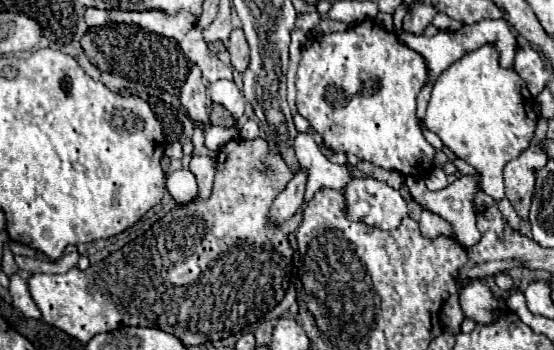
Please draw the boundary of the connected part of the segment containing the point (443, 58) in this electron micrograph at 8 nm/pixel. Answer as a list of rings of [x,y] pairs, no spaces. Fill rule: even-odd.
[[[480,20],[480,22],[474,22],[474,24],[466,24],[462,30],[458,30],[458,32],[438,32],[436,36],[432,36],[432,38],[428,38],[428,36],[418,36],[418,46],[412,46],[412,50],[416,50],[418,54],[422,54],[424,58],[426,58],[426,64],[428,64],[428,70],[430,70],[430,82],[422,88],[422,92],[418,94],[418,110],[416,110],[416,116],[418,116],[418,122],[420,122],[420,126],[422,126],[422,122],[424,122],[424,112],[426,112],[426,106],[428,106],[428,100],[430,100],[430,90],[432,90],[432,84],[434,84],[434,80],[438,78],[438,74],[442,72],[442,70],[446,70],[452,62],[456,62],[458,58],[462,58],[466,52],[470,52],[470,50],[476,50],[476,48],[480,48],[480,46],[484,46],[484,44],[488,44],[488,42],[492,42],[496,48],[498,48],[498,52],[500,52],[500,64],[502,66],[506,66],[506,68],[510,68],[512,66],[512,62],[514,62],[514,54],[516,54],[516,38],[514,38],[514,34],[510,32],[510,28],[508,28],[508,24],[506,24],[506,20]]]

